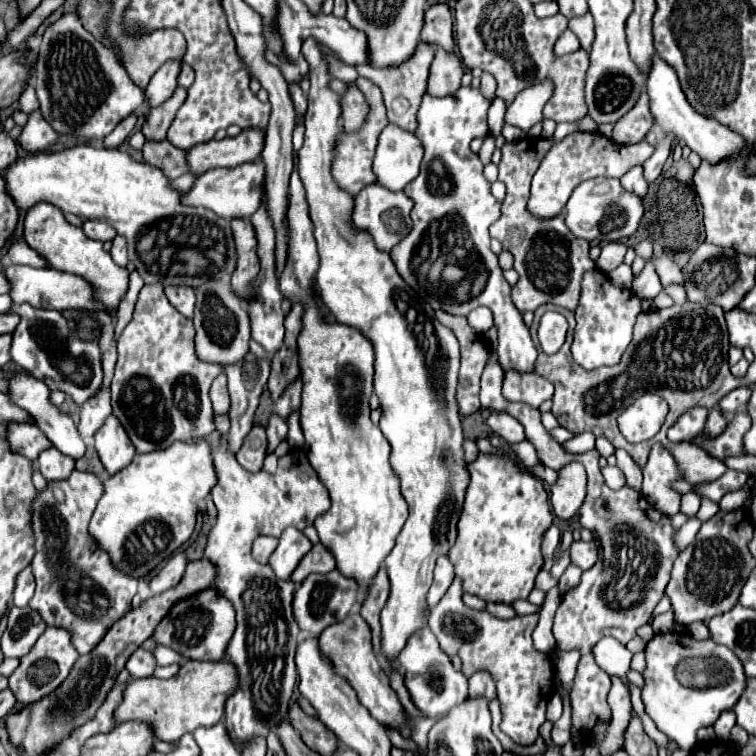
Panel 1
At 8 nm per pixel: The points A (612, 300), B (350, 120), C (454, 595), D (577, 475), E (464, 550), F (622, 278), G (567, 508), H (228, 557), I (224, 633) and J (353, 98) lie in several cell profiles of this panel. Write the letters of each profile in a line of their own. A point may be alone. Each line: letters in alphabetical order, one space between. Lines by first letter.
A
B J
C
D G
E
F
H
I

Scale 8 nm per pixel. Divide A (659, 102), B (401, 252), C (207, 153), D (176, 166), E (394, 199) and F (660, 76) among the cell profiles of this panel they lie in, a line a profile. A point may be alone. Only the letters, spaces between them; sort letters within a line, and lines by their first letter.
A F
B
C
D
E

